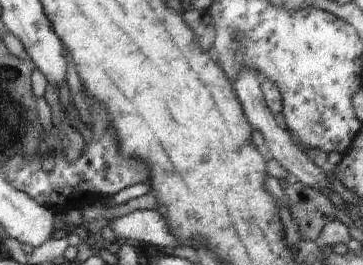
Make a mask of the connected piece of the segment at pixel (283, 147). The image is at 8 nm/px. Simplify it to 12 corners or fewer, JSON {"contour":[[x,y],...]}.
{"contour":[[240,69],[232,89],[252,131],[290,179],[316,191],[324,173],[266,109],[258,75]]}

